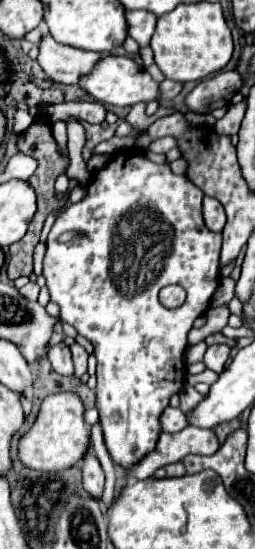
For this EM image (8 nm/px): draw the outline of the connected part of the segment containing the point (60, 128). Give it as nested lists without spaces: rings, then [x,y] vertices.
[[[54,122],[54,124],[52,124],[52,134],[54,134],[58,146],[66,152],[66,138],[68,138],[68,134],[66,134],[66,124],[64,124],[64,122]]]

